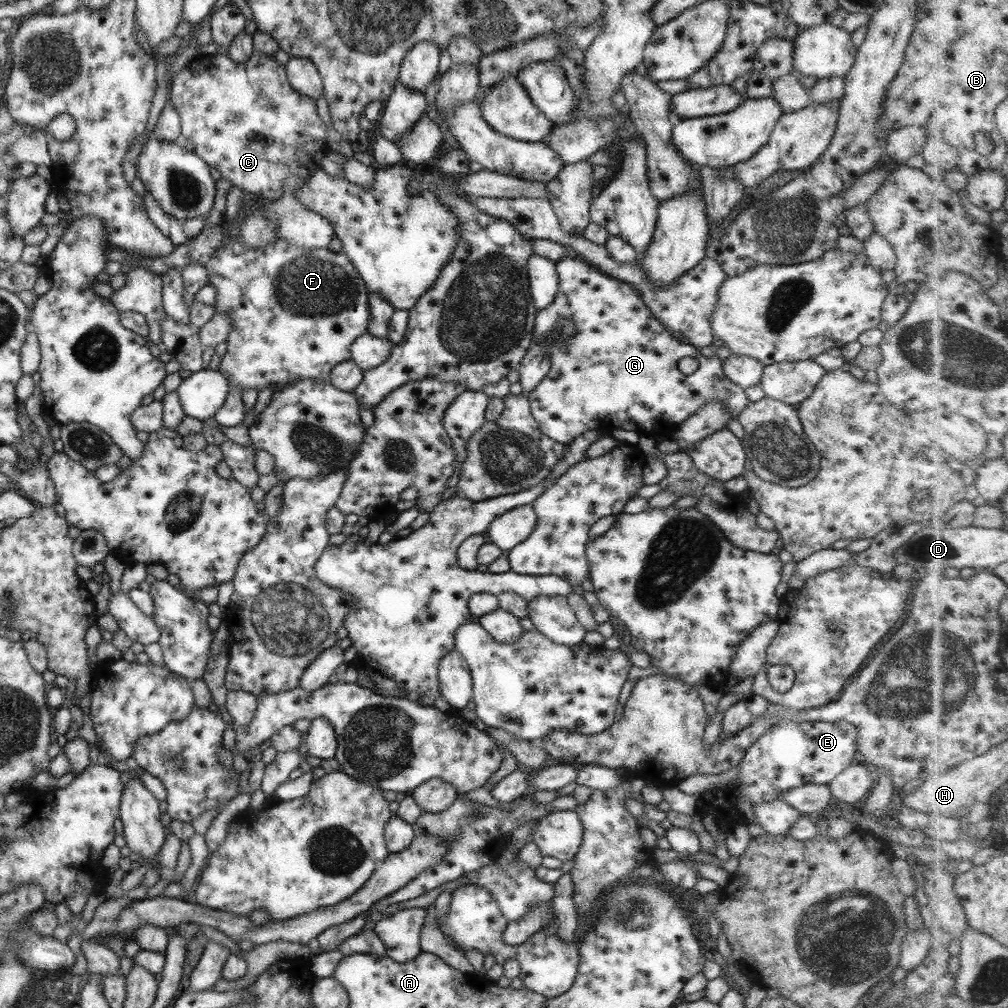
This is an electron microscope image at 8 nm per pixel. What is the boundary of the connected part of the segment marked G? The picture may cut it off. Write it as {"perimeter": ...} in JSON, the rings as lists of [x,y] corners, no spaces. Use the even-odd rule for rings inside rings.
{"perimeter":[[[575,255],[563,256],[561,260],[555,262],[555,270],[558,278],[557,290],[553,300],[540,311],[535,314],[535,320],[533,320],[532,330],[532,344],[536,344],[539,347],[540,355],[549,361],[550,367],[548,373],[543,377],[543,380],[539,381],[539,384],[532,388],[531,392],[527,392],[526,397],[529,401],[530,413],[535,419],[541,434],[559,444],[568,444],[576,436],[579,436],[585,431],[602,431],[610,432],[612,429],[629,430],[629,432],[636,432],[638,436],[649,436],[652,438],[663,437],[668,438],[673,432],[678,429],[678,426],[688,417],[693,416],[704,404],[710,402],[710,400],[716,400],[720,404],[724,404],[726,408],[726,414],[732,419],[748,405],[748,398],[744,393],[744,389],[736,384],[733,384],[730,380],[727,380],[723,376],[721,368],[722,360],[715,356],[713,353],[706,353],[698,350],[693,345],[684,344],[679,342],[678,339],[671,336],[671,333],[666,329],[659,320],[655,320],[655,316],[651,316],[649,309],[643,304],[640,296],[636,291],[628,285],[626,282],[618,281],[605,273],[602,273],[597,268],[592,269],[591,265]],[[685,356],[691,356],[698,362],[697,369],[689,374],[684,375],[680,373],[676,367],[677,361]]]}

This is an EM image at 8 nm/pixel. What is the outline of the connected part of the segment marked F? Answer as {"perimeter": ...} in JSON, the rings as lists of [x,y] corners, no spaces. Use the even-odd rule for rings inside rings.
{"perimeter":[[[247,197],[234,221],[226,223],[223,220],[215,227],[204,225],[198,235],[185,242],[190,262],[205,267],[208,283],[216,290],[215,304],[212,305],[214,313],[227,316],[232,323],[231,332],[224,340],[225,353],[216,369],[227,380],[228,391],[223,404],[212,416],[215,422],[226,427],[241,423],[241,397],[245,390],[259,391],[269,385],[277,392],[284,384],[299,379],[327,382],[332,366],[350,359],[349,347],[355,338],[366,333],[370,318],[368,290],[342,252],[327,248],[309,250],[293,246],[282,238],[261,248],[249,248],[240,242],[238,226],[254,210],[255,203]],[[225,228],[229,232],[229,243],[219,247]]]}

